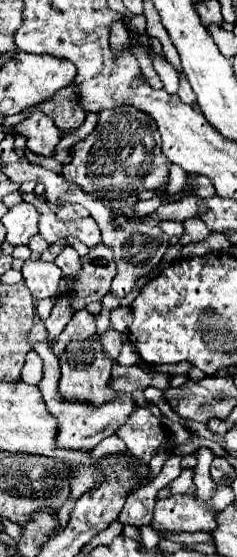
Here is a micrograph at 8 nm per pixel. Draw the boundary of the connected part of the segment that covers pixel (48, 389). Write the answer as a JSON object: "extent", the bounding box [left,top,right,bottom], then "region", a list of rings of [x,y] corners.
{"extent":[33,342,137,450],"region":[[[39,342],[33,348],[41,360],[43,360],[43,378],[39,382],[39,390],[41,396],[47,404],[49,412],[59,412],[59,434],[57,434],[57,444],[61,448],[71,448],[71,450],[91,450],[95,444],[99,444],[103,438],[111,436],[117,432],[117,428],[121,428],[127,422],[127,416],[131,416],[131,412],[137,408],[137,402],[133,400],[131,394],[123,394],[119,396],[119,400],[107,400],[107,404],[91,406],[91,404],[83,404],[83,400],[71,402],[71,400],[63,400],[57,392],[57,376],[59,376],[59,358],[53,354],[53,350],[45,344]]]}

